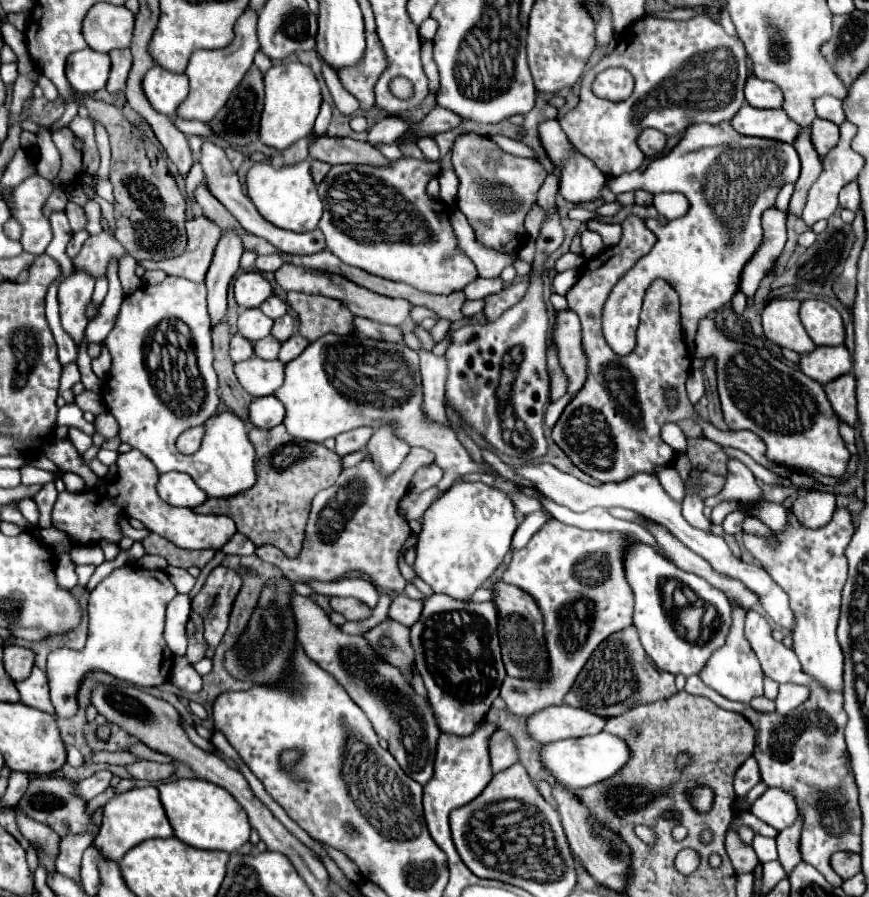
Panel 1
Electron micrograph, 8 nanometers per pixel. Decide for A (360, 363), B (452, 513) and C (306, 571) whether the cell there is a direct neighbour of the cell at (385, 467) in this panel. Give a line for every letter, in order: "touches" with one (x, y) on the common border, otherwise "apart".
A: touches (394, 434)
B: apart
C: touches (394, 471)

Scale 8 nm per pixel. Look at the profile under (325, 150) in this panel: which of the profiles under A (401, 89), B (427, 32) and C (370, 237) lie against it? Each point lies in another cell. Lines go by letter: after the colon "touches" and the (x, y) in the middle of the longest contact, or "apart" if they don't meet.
A: apart
B: apart
C: touches (362, 164)

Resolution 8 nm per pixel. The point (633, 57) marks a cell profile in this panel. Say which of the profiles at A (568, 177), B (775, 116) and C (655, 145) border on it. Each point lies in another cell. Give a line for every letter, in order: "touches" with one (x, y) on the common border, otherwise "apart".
A: touches (579, 150)
B: touches (737, 110)
C: touches (641, 134)

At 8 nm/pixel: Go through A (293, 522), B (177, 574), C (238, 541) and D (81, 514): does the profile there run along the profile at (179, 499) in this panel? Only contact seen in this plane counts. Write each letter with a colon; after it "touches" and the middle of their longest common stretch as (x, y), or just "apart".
A: touches (201, 504)
B: apart
C: apart
D: touches (166, 501)

